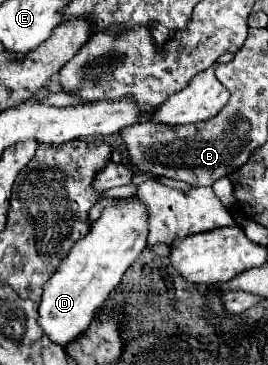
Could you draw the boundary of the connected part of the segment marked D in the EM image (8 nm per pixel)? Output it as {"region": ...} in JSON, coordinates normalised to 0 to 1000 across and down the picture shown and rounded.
{"region":[[[507,540],[463,545],[440,562],[396,567],[366,605],[306,660],[276,666],[246,715],[216,742],[172,770],[164,808],[142,847],[142,890],[209,945],[246,951],[269,929],[306,918],[358,847],[396,825],[396,814],[440,786],[455,753],[493,726],[493,715],[545,682],[545,573]]]}

